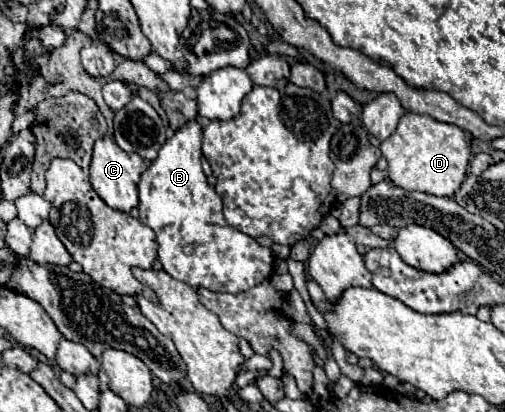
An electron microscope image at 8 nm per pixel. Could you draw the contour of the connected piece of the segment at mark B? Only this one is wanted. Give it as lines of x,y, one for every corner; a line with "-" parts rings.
189,120
181,126
159,150
159,156
151,162
151,166
143,172
139,180
139,220
147,224
155,232
157,240
157,256
163,264
163,270
197,288
209,288
213,292
245,292
255,284
261,284
273,272
273,252
267,246
257,244
255,238
231,228
223,218
223,206
217,192
207,184
205,172
201,168
201,140
203,130
197,120

